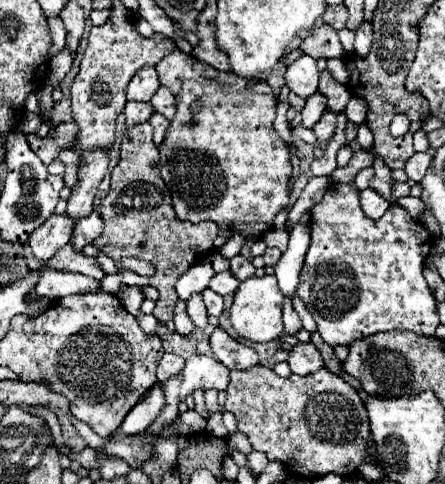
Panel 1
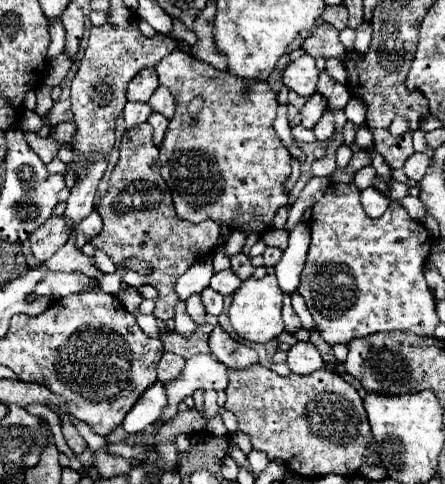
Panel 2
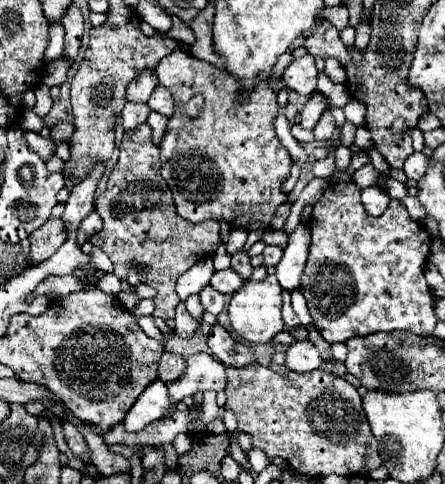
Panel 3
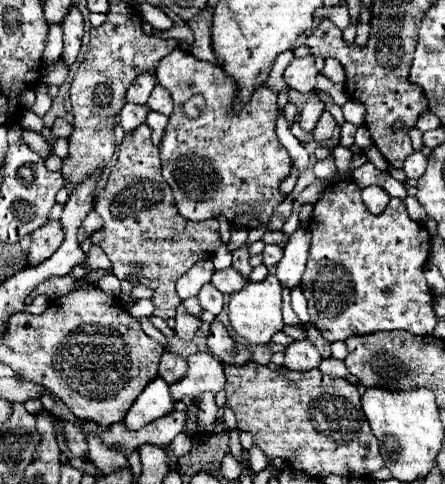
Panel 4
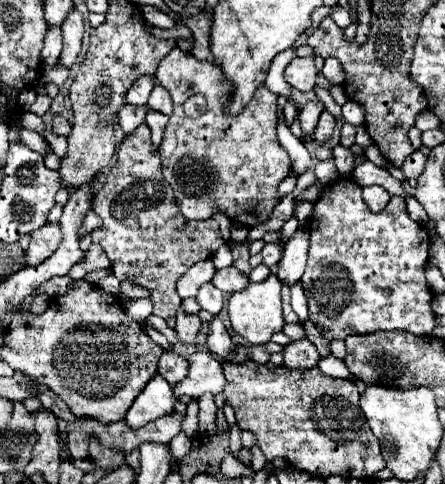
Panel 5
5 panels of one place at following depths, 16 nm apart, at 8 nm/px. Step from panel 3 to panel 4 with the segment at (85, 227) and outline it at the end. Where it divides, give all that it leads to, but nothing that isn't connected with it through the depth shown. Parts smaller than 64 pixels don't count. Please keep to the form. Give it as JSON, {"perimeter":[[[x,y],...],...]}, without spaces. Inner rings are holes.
{"perimeter":[[[90,212],[84,220],[82,220],[82,226],[80,226],[80,232],[78,232],[78,240],[82,242],[86,236],[90,236],[94,230],[98,230],[102,224],[100,224],[100,216],[96,216],[94,212]]]}

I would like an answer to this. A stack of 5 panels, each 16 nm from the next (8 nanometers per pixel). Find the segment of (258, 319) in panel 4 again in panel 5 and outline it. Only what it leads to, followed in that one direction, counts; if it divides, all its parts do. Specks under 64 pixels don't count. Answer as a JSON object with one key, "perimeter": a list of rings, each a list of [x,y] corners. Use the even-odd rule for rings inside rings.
{"perimeter":[[[270,274],[264,282],[250,286],[244,292],[236,292],[230,296],[228,302],[228,312],[230,312],[230,322],[232,330],[242,336],[250,344],[264,344],[270,340],[274,332],[280,332],[284,326],[284,316],[282,316],[282,302],[280,302],[280,280],[278,276]]]}

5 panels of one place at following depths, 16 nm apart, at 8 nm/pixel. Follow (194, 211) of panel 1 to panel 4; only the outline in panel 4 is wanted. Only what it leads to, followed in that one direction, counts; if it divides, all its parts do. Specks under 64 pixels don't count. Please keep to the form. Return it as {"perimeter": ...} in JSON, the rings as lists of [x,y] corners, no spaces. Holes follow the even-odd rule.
{"perimeter":[[[180,48],[160,60],[156,78],[174,100],[174,114],[160,144],[160,158],[162,176],[174,190],[180,214],[188,220],[208,220],[222,214],[234,226],[248,230],[266,224],[274,208],[284,200],[278,186],[292,168],[288,152],[276,138],[276,94],[262,84],[238,114],[230,114],[228,104],[234,100],[234,82],[216,64],[196,60]],[[194,94],[206,98],[204,120],[190,120],[184,114],[182,106]]]}

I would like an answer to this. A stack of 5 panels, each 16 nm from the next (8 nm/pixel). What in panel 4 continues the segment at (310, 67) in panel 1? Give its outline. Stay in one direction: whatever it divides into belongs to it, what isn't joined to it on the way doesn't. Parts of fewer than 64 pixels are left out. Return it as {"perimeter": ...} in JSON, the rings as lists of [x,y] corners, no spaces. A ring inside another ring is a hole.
{"perimeter":[[[306,56],[306,58],[294,58],[290,62],[290,66],[284,72],[284,80],[290,88],[300,90],[300,92],[310,92],[316,88],[316,76],[318,70],[314,66],[314,58]]]}

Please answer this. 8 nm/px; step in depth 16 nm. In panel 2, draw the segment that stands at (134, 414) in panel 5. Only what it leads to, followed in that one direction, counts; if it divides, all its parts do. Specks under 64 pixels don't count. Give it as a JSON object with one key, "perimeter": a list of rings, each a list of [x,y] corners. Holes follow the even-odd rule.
{"perimeter":[[[156,380],[152,386],[148,386],[144,390],[144,394],[126,414],[122,426],[126,432],[140,432],[148,424],[156,422],[162,416],[164,408],[168,408],[168,396],[164,392],[164,384],[160,380]]]}

